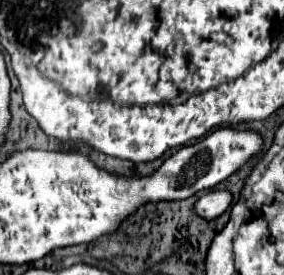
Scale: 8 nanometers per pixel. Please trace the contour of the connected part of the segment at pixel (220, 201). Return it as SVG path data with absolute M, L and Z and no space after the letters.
M209 191L197 199L197 203L193 205L193 211L201 219L209 221L209 219L219 217L229 205L231 205L231 193L229 191Z

